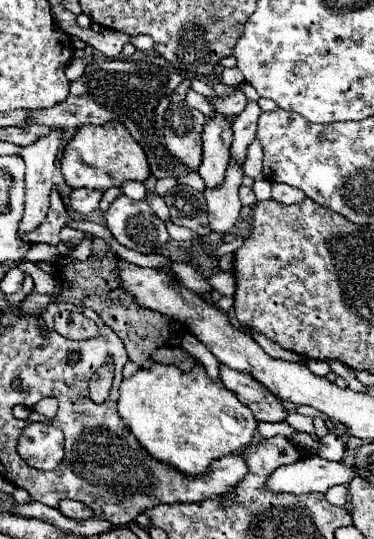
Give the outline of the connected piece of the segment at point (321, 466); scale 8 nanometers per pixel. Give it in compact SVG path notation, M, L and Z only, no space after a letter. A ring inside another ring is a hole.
M320 456L302 458L294 464L280 466L266 480L266 488L274 494L310 494L326 492L330 486L346 484L356 470L342 462L330 462Z

